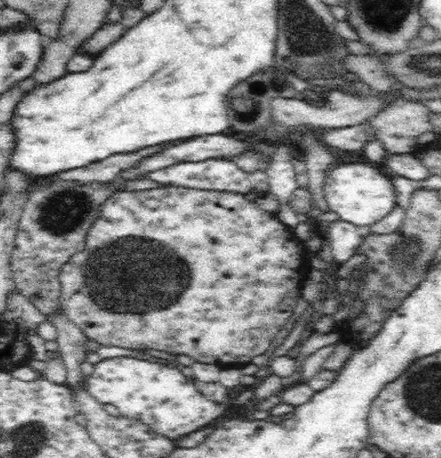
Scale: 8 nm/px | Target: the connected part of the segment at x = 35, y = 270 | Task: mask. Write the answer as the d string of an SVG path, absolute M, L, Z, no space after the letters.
M41 178L30 190L18 223L15 250L10 268L15 278L16 292L25 296L44 318L63 312L59 273L62 265L86 248L86 235L100 218L102 207L111 196L126 192L114 188L113 181L92 182L82 185L70 179Z

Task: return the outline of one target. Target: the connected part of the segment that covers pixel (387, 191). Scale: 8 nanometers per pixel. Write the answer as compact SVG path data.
M342 164L327 171L324 180L324 200L327 209L336 212L342 220L366 230L388 214L396 204L397 194L391 180L368 164Z

